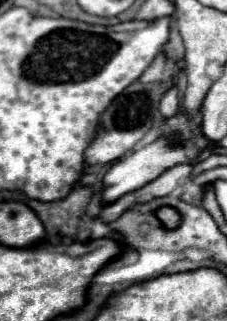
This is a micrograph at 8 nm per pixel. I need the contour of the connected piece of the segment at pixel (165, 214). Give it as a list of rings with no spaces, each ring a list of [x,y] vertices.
[[[161,208],[159,212],[157,212],[157,216],[159,216],[159,220],[163,222],[163,224],[167,224],[169,228],[173,228],[173,226],[177,226],[177,222],[179,222],[179,214],[175,212],[175,210],[171,210],[171,208]]]

